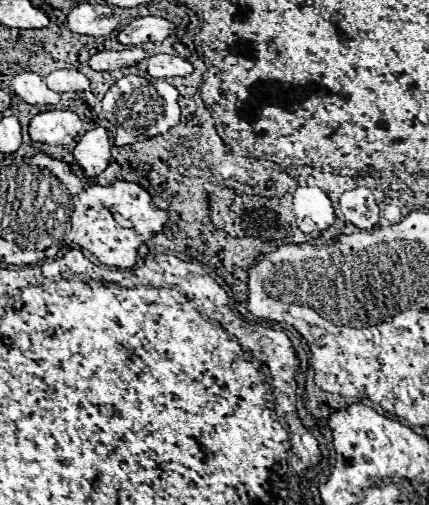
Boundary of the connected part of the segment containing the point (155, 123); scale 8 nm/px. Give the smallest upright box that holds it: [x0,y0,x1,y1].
[102,75,180,145]

